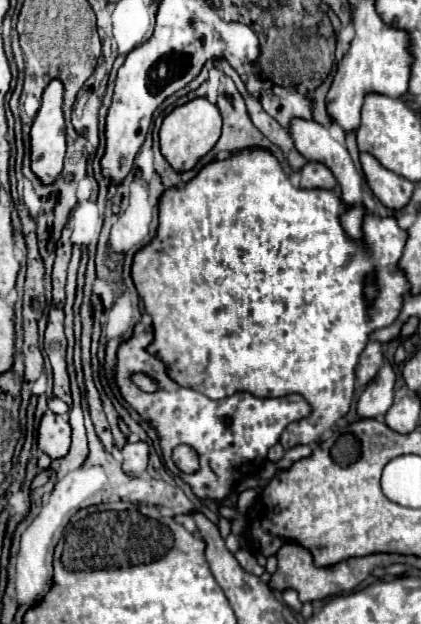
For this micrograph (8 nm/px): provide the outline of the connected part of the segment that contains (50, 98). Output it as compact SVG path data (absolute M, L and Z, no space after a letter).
M52 80L48 88L42 94L42 104L40 110L34 118L32 124L32 172L44 182L52 184L58 174L62 172L62 162L66 154L66 124L64 124L64 112L62 112L62 96L64 96L64 86L60 80Z

